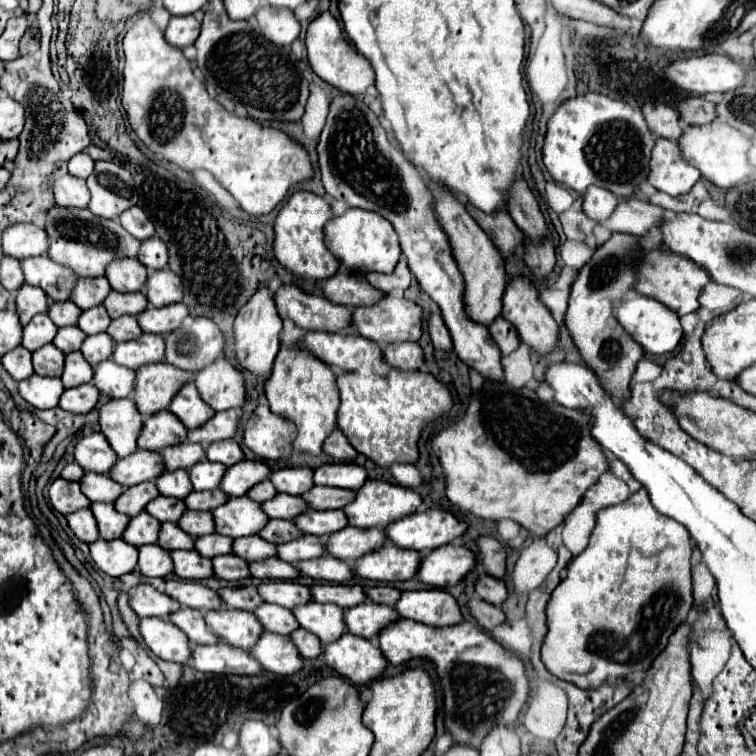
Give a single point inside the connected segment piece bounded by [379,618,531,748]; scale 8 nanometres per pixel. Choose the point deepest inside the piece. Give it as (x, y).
(482, 684)

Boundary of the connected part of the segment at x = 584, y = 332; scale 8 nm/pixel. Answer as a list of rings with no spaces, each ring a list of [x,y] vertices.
[[[613,234],[595,250],[593,258],[579,270],[579,276],[571,286],[565,326],[583,358],[583,364],[597,374],[601,388],[609,390],[611,398],[629,398],[629,384],[635,366],[643,358],[643,348],[623,330],[611,312],[611,300],[625,296],[635,284],[633,268],[641,258],[641,250],[643,248],[635,236]]]

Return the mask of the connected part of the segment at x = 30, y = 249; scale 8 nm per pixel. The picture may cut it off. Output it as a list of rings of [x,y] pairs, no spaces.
[[[13,224],[3,232],[3,252],[17,260],[47,254],[47,244],[45,230],[35,224]]]

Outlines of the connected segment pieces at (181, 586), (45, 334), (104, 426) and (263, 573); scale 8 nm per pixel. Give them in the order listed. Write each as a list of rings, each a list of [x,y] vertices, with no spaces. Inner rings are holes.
[[[169,580],[167,582],[167,594],[171,598],[175,598],[177,602],[201,610],[201,612],[209,612],[209,610],[219,610],[223,606],[221,596],[199,584],[199,582],[185,582],[185,580]]]
[[[37,314],[25,328],[23,328],[23,346],[31,352],[39,350],[45,344],[51,344],[57,336],[57,326],[47,314]]]
[[[129,398],[109,400],[99,410],[99,426],[119,458],[137,450],[137,434],[143,426],[143,416]]]
[[[267,558],[261,562],[251,562],[251,576],[261,580],[295,580],[299,578],[297,568],[293,564],[281,562],[279,558]]]

